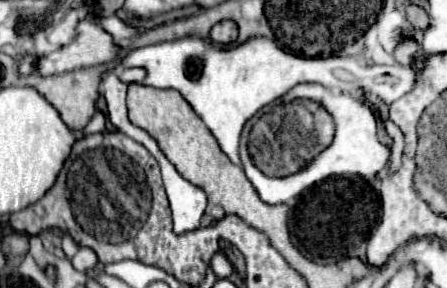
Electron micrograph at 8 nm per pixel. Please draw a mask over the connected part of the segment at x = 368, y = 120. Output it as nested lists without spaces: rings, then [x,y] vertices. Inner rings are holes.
[[[298,84],[286,96],[282,96],[282,102],[292,102],[294,98],[314,98],[314,102],[324,104],[326,112],[334,118],[336,134],[334,134],[330,146],[326,150],[322,150],[322,154],[318,154],[318,158],[314,158],[314,162],[310,162],[310,166],[306,166],[306,170],[298,170],[298,174],[290,174],[290,178],[266,178],[266,174],[262,174],[252,162],[246,162],[244,172],[246,172],[248,180],[252,182],[252,186],[256,188],[258,196],[264,202],[284,204],[284,202],[300,196],[302,190],[306,190],[306,188],[314,186],[316,182],[322,182],[330,176],[344,176],[344,178],[346,176],[364,176],[364,178],[372,178],[388,164],[390,148],[378,142],[378,138],[376,138],[376,118],[364,102],[358,102],[350,94],[332,92],[332,90],[328,90],[320,84]]]

